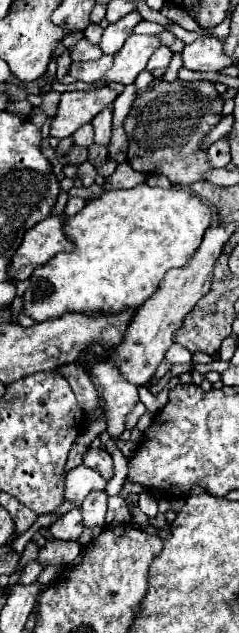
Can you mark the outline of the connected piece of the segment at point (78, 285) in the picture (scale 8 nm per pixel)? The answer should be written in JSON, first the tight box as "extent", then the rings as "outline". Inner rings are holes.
{"extent":[23,183,211,321],"outline":[[[141,183],[125,191],[105,191],[67,221],[65,233],[75,241],[75,251],[55,255],[31,275],[31,285],[23,295],[23,311],[35,321],[45,321],[61,317],[65,311],[121,311],[121,307],[139,307],[157,291],[169,269],[181,267],[191,259],[209,225],[211,209],[187,189],[161,189]]]}

